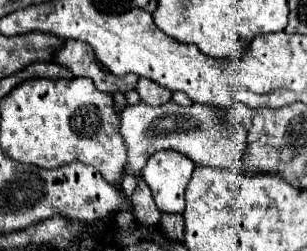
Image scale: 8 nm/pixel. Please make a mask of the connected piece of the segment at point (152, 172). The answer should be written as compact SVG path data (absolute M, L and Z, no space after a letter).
M171 149L157 151L147 159L141 175L161 213L183 213L185 187L193 169L195 163L189 157Z

